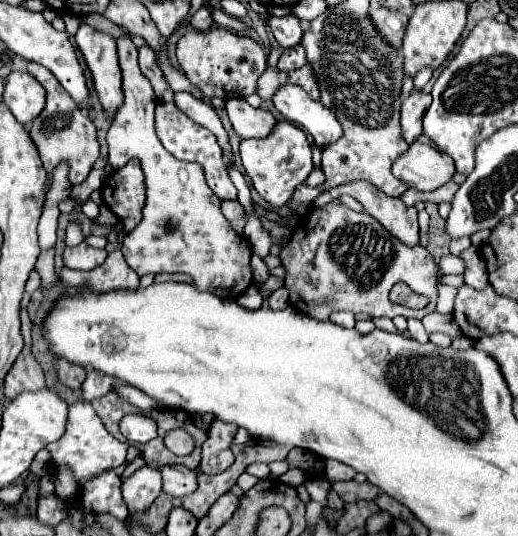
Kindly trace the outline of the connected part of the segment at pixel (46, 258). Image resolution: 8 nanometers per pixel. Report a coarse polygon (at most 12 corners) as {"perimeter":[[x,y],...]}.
{"perimeter":[[53,248],[41,252],[35,270],[41,286],[53,288],[57,278],[53,270]]}

